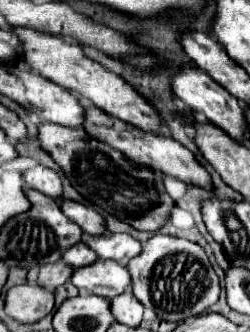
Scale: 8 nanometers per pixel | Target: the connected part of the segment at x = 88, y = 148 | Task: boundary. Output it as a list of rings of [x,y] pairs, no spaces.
[[[47,122],[39,126],[37,138],[41,148],[61,166],[71,186],[87,202],[91,202],[91,206],[117,216],[135,230],[155,232],[165,224],[173,198],[169,198],[161,178],[157,178],[149,168],[131,162],[125,154],[117,152],[109,144],[87,136],[83,128],[67,128]]]

